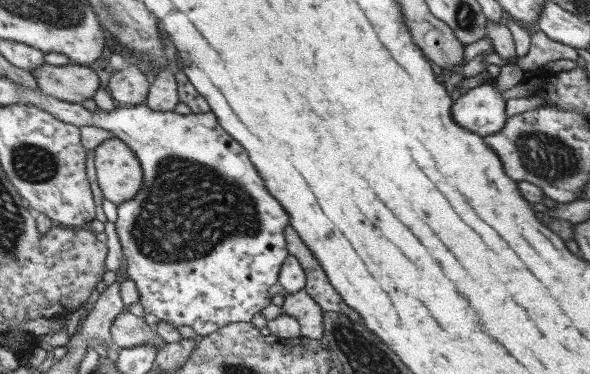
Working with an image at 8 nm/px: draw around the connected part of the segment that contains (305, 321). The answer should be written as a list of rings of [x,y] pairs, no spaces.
[[[304,288],[285,294],[281,309],[284,315],[293,317],[299,323],[300,337],[324,343],[321,320],[323,312]]]

